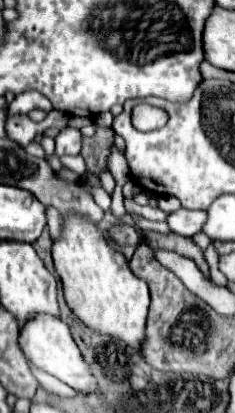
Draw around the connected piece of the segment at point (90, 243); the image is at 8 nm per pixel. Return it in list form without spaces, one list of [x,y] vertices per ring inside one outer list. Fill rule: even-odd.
[[[68,215],[62,219],[62,237],[52,245],[54,269],[60,275],[66,305],[94,333],[110,335],[140,351],[148,317],[148,285],[132,275],[128,261],[114,249],[110,239],[100,233],[98,225],[86,217]]]

